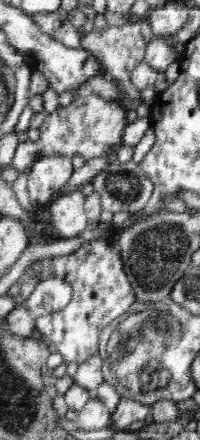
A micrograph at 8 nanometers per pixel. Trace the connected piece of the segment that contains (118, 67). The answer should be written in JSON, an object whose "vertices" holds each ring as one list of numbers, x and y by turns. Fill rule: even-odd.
{"vertices":[[126,22,124,26,110,26,110,28,104,28,104,30,96,30,96,36,84,36,81,40,81,48,88,51,97,57,100,61,100,65,104,68,106,75,109,78,113,78,118,81,121,90,124,90,128,95,128,98,135,100,135,104,145,103,149,108,152,101,144,101,140,98,140,90,136,89,136,86,132,85,132,72,136,66,139,66,144,61,145,47,147,43,140,34,141,24,136,22]]}

